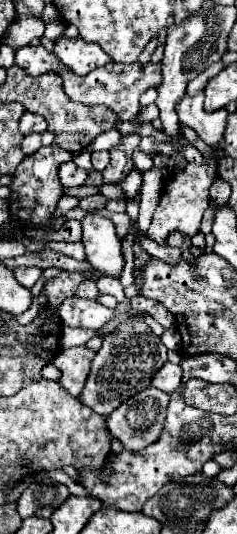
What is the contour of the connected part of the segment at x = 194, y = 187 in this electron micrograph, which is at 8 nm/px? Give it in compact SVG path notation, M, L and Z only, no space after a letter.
M187 163L185 169L167 177L165 185L163 185L163 195L161 195L159 207L153 215L153 223L147 231L147 235L161 245L167 237L167 231L173 231L173 229L187 233L187 237L193 237L199 231L205 209L209 207L209 187L211 187L215 175L217 175L217 169L211 163L205 163L205 165Z

